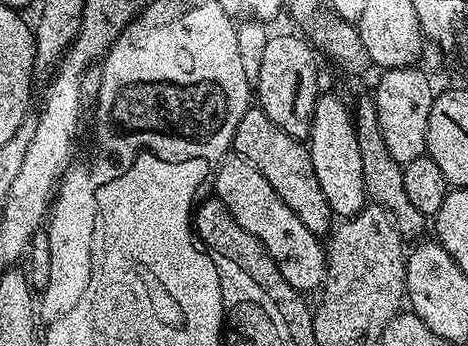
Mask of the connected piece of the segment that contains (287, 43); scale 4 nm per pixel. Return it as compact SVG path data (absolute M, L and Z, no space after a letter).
M274 36L267 39L264 58L260 58L260 74L256 81L256 104L284 134L305 141L314 124L314 111L320 95L318 60L306 40L298 36Z

